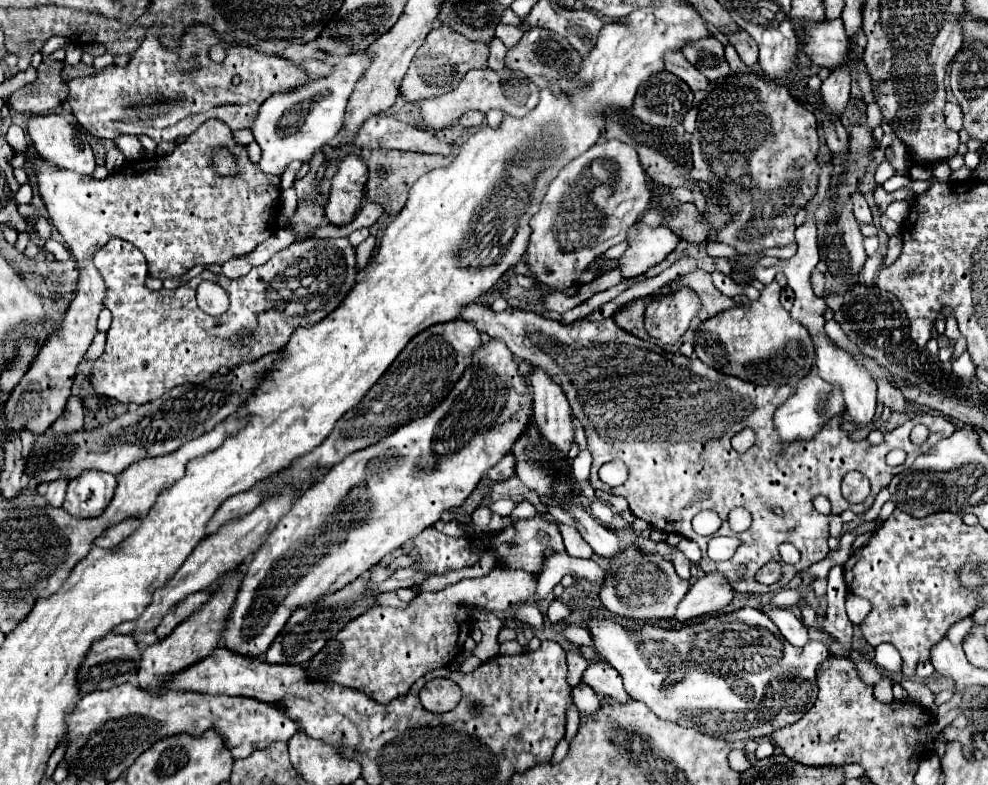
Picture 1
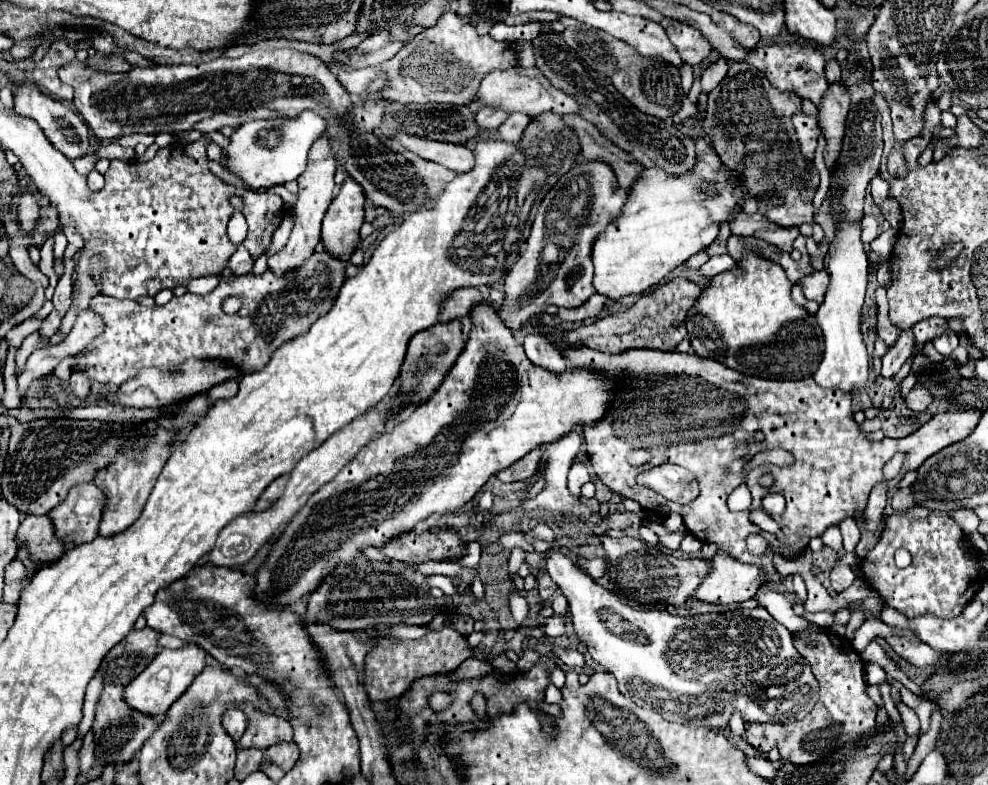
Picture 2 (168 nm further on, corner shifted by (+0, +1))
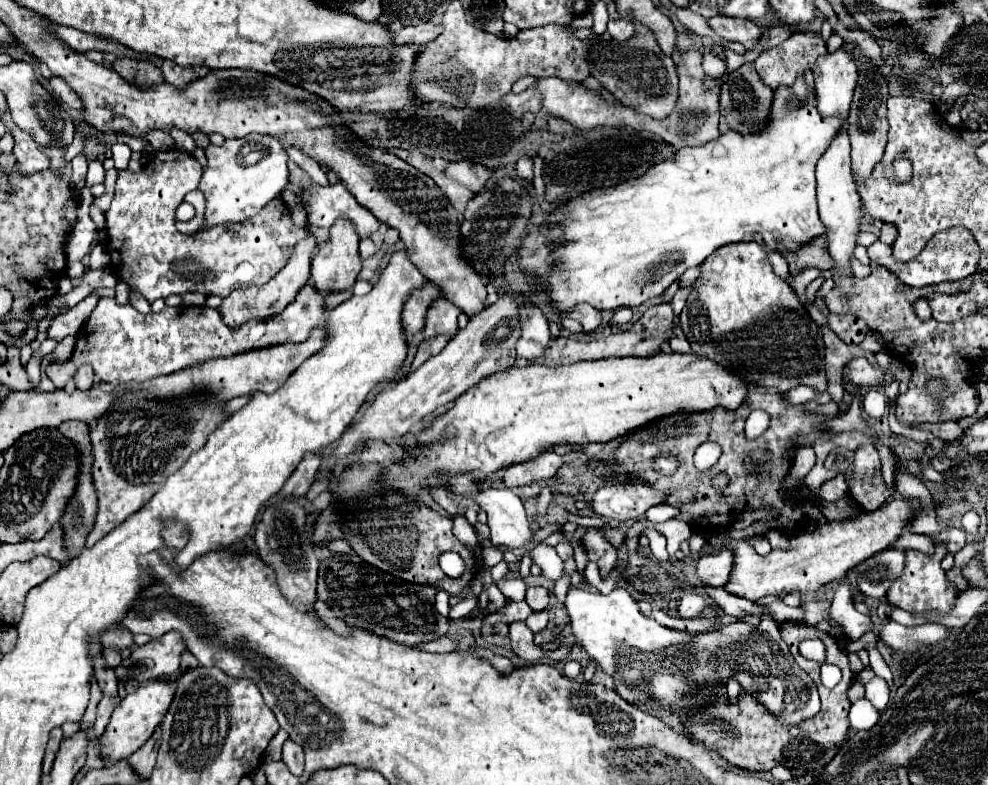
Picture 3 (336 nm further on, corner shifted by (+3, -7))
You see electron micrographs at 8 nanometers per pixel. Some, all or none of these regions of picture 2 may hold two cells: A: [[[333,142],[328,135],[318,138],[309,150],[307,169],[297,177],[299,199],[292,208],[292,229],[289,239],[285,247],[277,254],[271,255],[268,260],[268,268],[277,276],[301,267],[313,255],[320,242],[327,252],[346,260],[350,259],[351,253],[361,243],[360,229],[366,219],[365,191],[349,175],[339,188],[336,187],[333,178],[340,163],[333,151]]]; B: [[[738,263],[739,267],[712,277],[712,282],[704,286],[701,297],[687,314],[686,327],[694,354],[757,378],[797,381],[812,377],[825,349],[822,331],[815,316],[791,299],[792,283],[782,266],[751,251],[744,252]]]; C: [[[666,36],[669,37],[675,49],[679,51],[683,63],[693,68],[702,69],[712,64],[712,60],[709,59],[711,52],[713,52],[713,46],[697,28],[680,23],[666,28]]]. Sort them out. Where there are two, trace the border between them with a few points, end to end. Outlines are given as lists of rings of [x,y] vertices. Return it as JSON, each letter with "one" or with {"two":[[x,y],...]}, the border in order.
{"A":{"two":[[337,188],[321,220],[321,241]]},"B":"one","C":"one"}

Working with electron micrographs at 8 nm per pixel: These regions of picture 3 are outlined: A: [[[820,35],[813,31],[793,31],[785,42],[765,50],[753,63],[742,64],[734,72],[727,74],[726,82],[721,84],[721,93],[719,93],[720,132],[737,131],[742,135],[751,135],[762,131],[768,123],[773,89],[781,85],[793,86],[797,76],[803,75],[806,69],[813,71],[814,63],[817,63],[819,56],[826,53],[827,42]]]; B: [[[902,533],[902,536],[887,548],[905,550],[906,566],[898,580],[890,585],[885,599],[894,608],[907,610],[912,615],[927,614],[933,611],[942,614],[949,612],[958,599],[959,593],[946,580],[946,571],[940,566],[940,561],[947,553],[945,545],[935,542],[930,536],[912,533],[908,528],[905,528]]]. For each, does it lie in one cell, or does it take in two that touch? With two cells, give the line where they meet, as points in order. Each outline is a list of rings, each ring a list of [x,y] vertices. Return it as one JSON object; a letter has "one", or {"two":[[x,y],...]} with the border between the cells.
{"A":{"two":[[754,63],[755,71],[758,75],[773,88]]},"B":{"two":[[935,542],[934,552],[931,555],[918,549],[907,548],[905,550]]}}

